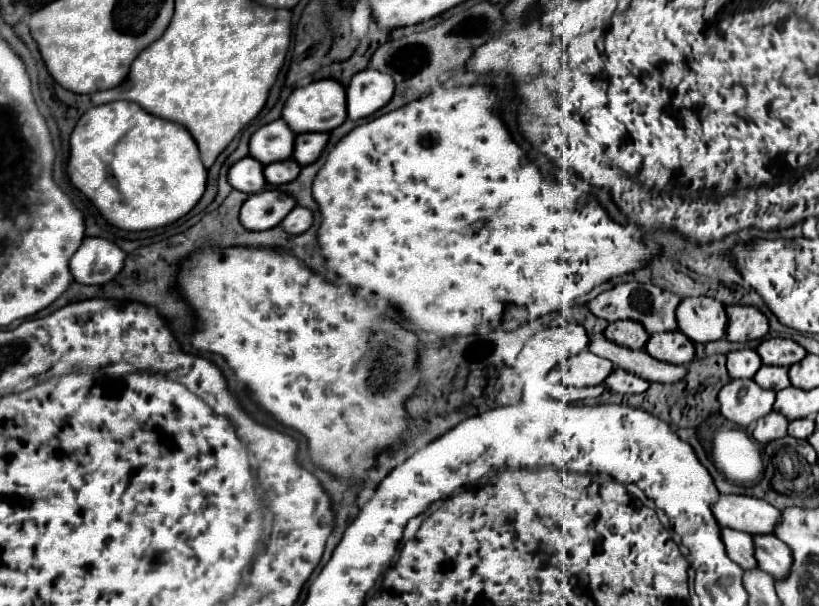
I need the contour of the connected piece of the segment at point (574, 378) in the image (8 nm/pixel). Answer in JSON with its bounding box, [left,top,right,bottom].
[565,350,613,386]

